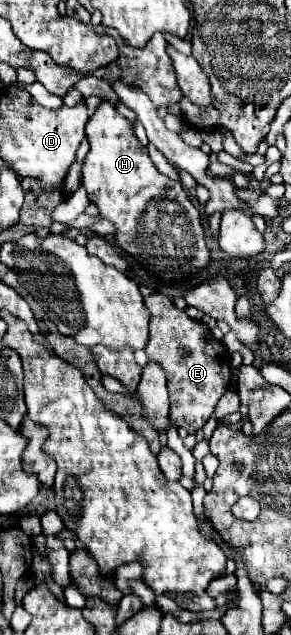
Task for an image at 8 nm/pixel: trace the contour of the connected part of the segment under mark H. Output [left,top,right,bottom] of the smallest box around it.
[83,100,209,282]

